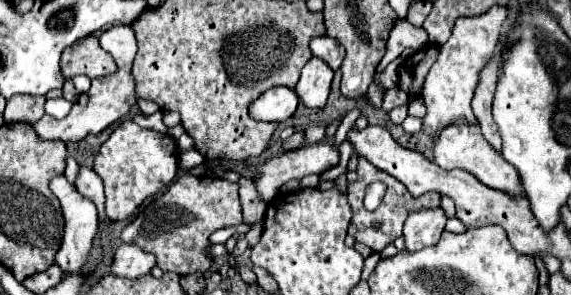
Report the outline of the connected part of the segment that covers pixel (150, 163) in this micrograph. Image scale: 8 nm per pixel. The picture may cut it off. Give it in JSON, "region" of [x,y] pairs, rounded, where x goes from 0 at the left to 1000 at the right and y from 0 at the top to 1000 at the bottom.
{"region":[[[229,403],[215,410],[198,458],[173,498],[166,532],[166,586],[184,627],[184,715],[198,749],[236,729],[254,675],[278,661],[310,600],[310,485],[299,458],[250,437]]]}

